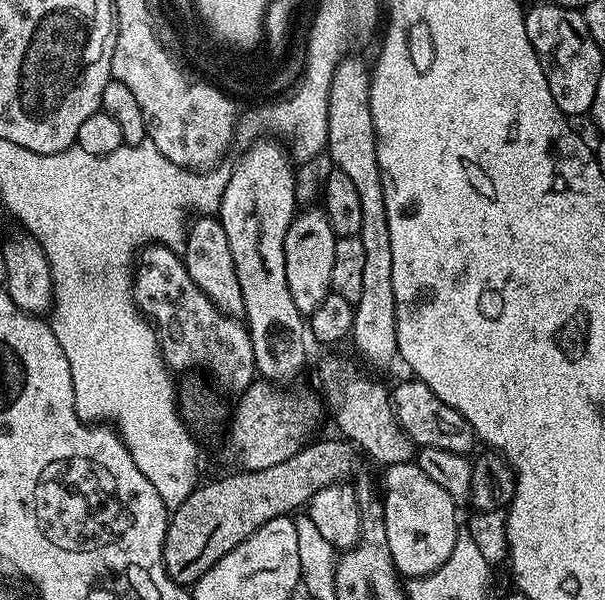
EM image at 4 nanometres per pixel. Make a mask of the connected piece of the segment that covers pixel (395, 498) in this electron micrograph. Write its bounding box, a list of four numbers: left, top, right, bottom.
[383,461,459,578]

